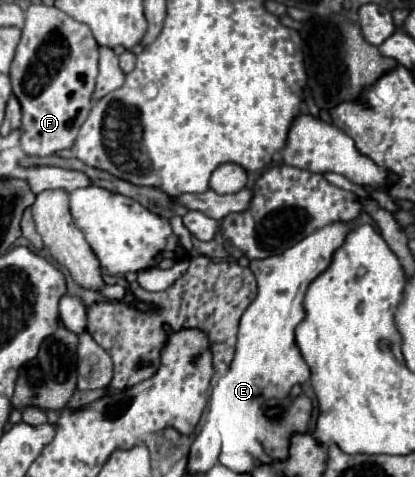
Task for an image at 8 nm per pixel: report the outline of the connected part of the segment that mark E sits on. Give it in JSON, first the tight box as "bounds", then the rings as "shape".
{"bounds":[197,223,349,461],"shape":[[[331,223],[331,227],[321,227],[281,255],[251,261],[249,267],[257,277],[259,293],[241,317],[231,369],[213,387],[210,404],[197,426],[209,425],[211,431],[223,434],[220,455],[227,453],[233,457],[246,452],[254,457],[254,461],[258,460],[258,450],[265,450],[259,441],[261,405],[269,399],[285,399],[293,385],[309,381],[309,365],[295,343],[295,327],[303,321],[303,295],[311,279],[327,269],[327,263],[331,263],[331,251],[343,243],[347,231],[349,227],[345,223]]]}

